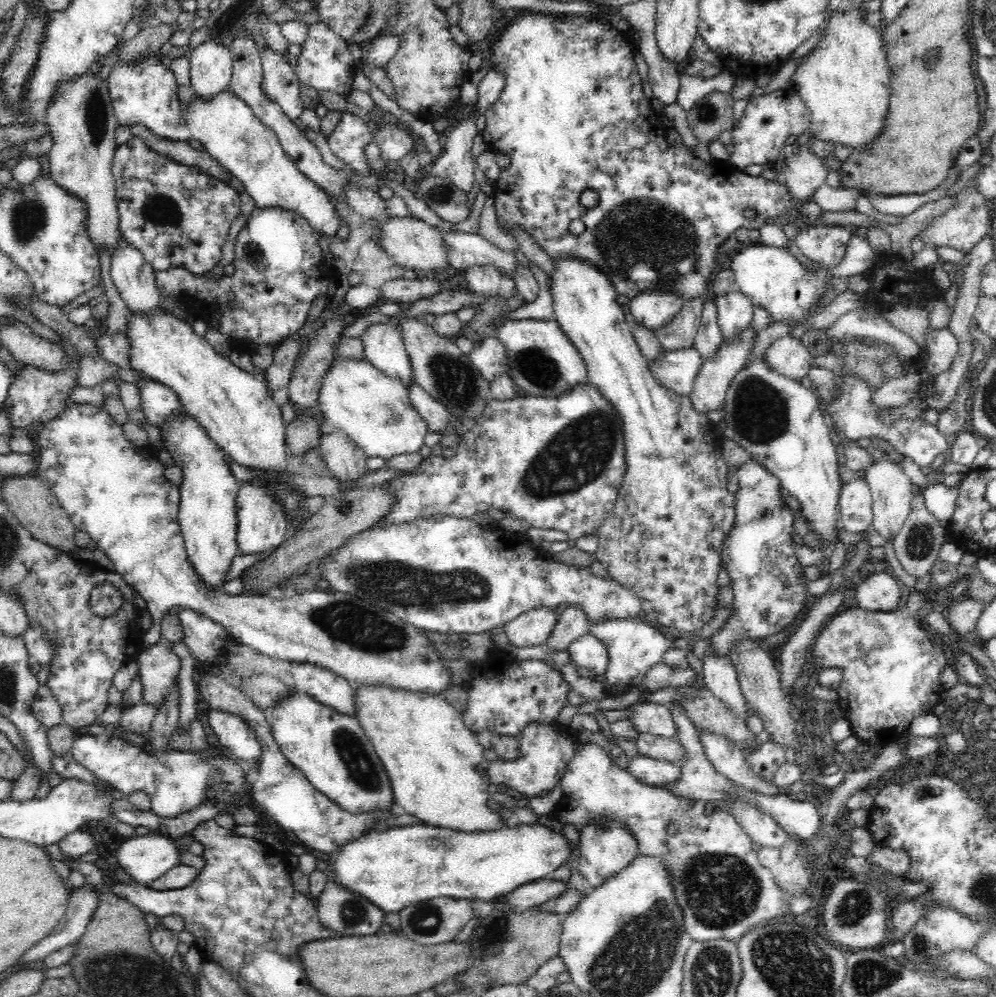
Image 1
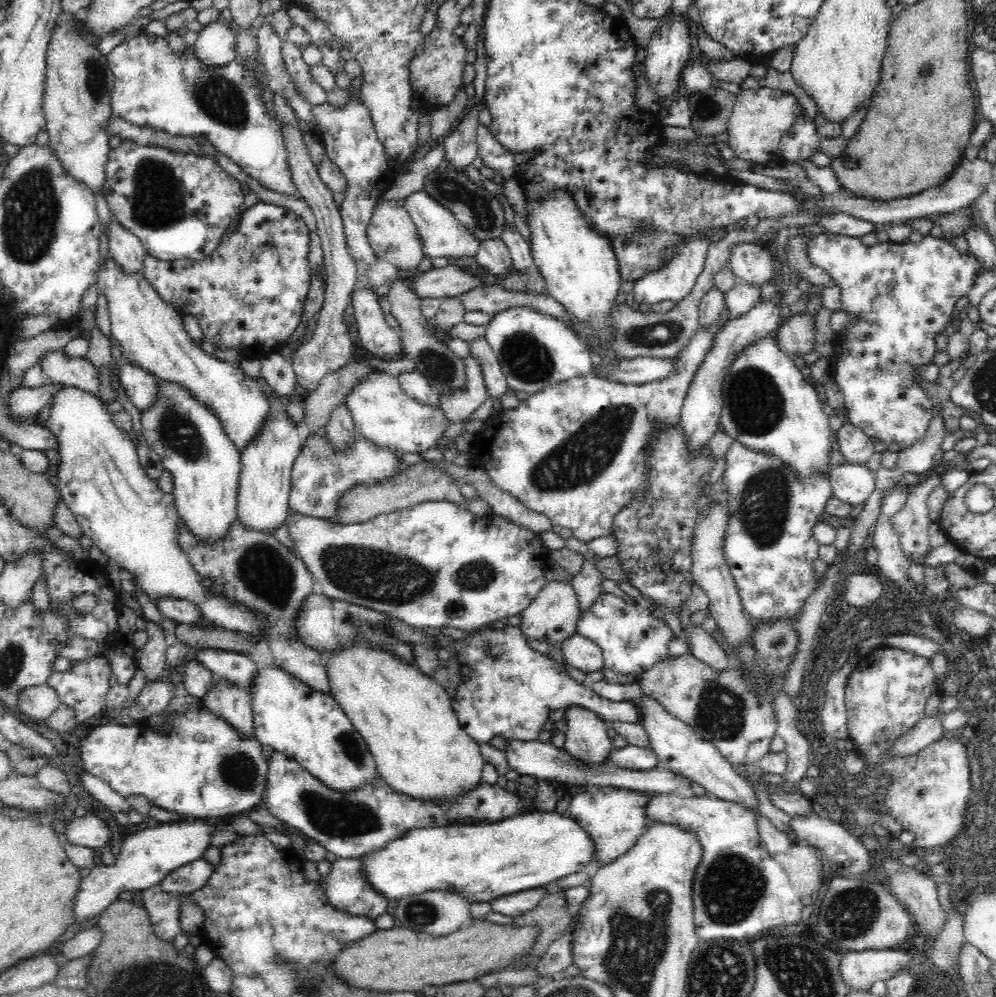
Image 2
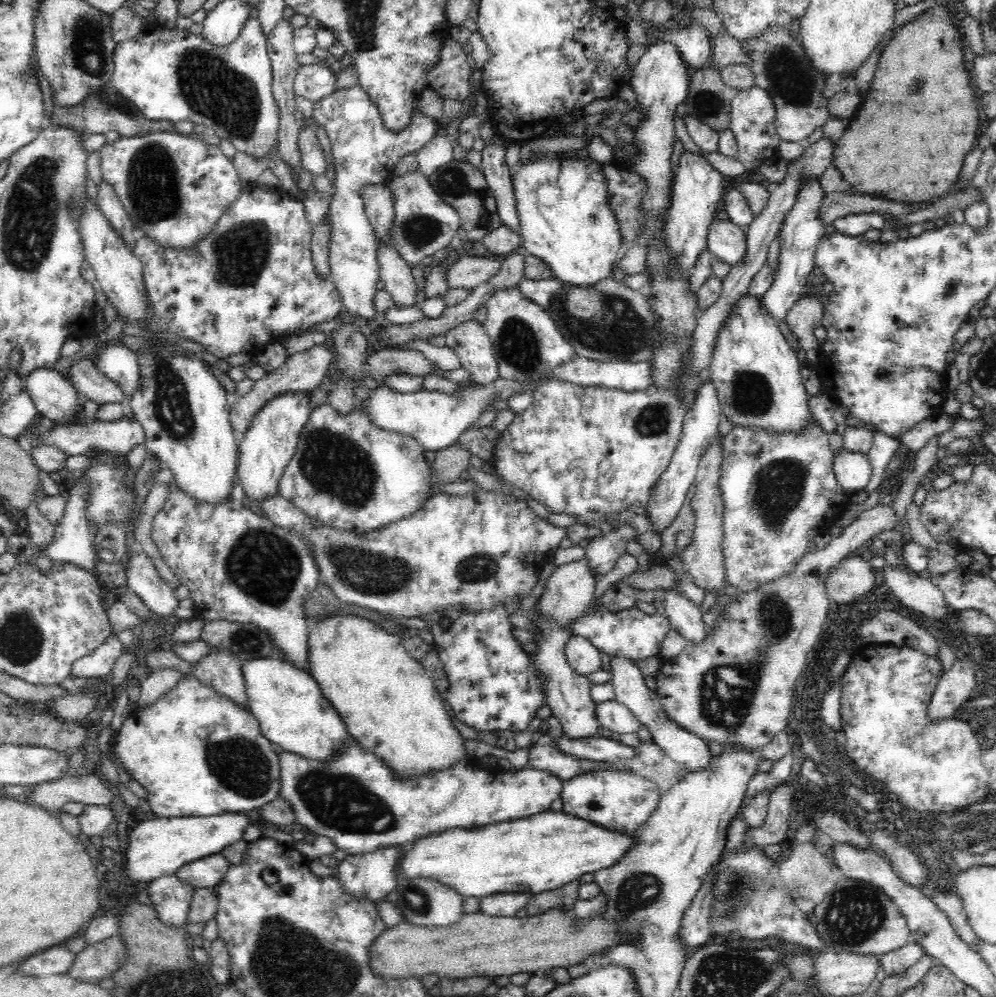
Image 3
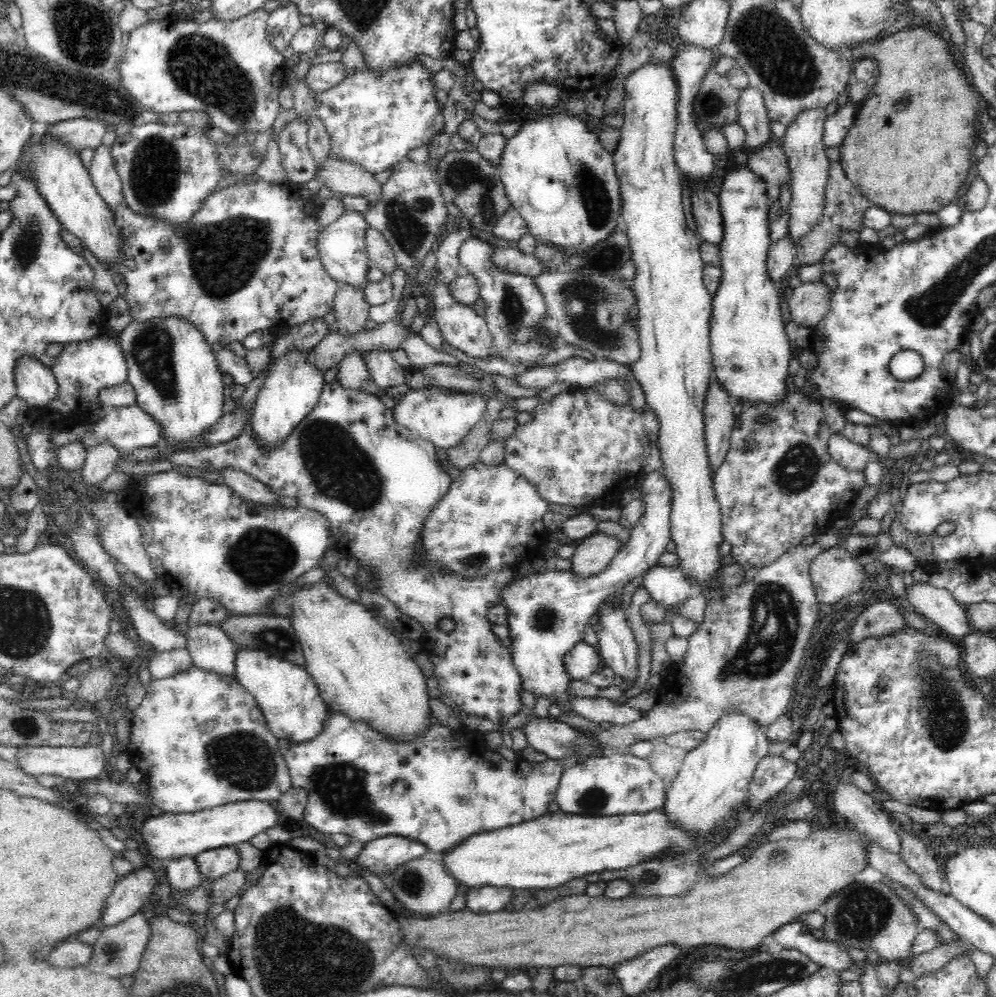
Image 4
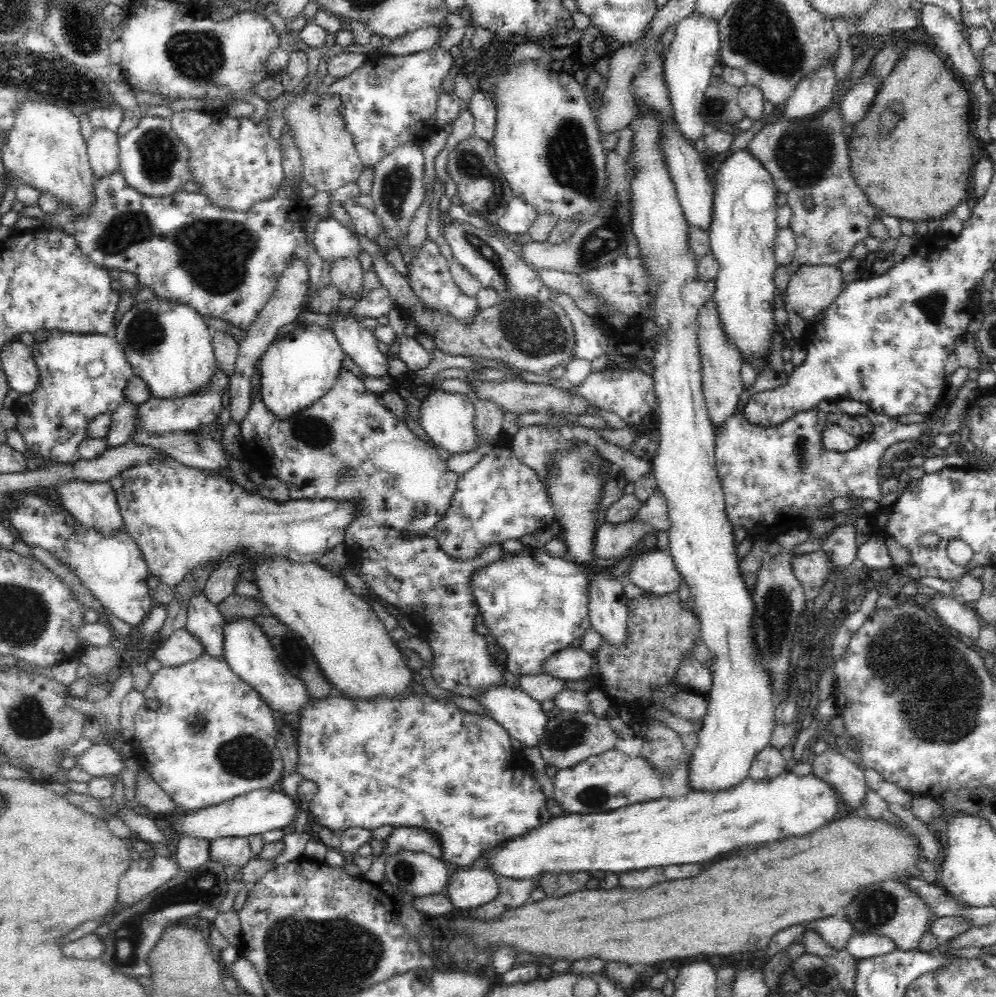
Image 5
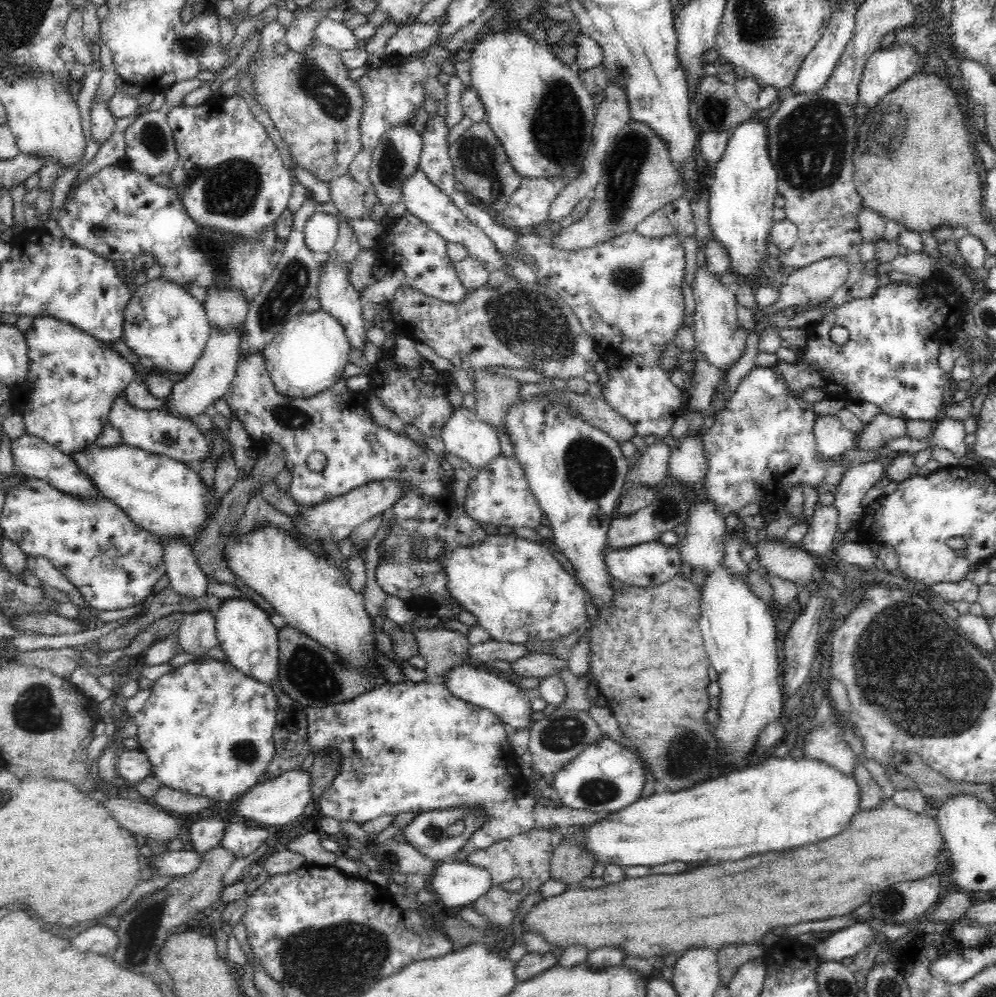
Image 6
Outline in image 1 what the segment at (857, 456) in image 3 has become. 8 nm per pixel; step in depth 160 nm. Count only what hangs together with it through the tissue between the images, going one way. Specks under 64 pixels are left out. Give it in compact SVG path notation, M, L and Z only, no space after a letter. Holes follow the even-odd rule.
M853 479L842 486L838 501L840 526L848 533L866 532L873 526L873 499L865 480Z

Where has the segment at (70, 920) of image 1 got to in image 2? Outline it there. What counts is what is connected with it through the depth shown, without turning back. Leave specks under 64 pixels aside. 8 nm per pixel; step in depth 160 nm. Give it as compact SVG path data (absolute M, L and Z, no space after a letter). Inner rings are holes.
M174 822L162 824L156 828L136 831L128 836L119 848L118 860L114 866L99 870L90 869L90 873L83 878L77 896L74 897L74 922L87 928L96 920L97 916L112 902L118 900L123 891L144 891L165 880L166 876L176 868L190 864L194 860L202 859L202 854L208 849L210 836L214 826L206 822Z

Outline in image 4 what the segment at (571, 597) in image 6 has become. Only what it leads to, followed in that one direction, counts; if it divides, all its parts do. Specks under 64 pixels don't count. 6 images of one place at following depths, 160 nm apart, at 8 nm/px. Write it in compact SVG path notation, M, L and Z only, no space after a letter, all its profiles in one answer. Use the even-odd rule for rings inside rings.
M656 471L646 476L641 483L641 500L644 505L644 512L641 519L634 525L628 543L624 548L619 549L615 557L610 561L605 571L593 577L582 577L578 579L573 572L556 572L548 570L544 574L534 574L530 578L522 578L518 582L506 584L502 588L502 602L506 605L508 614L508 626L512 634L512 654L514 666L518 669L522 679L522 686L528 692L532 692L536 698L544 697L550 699L550 704L554 703L560 707L562 712L573 711L572 701L577 699L573 694L572 684L574 680L567 674L563 664L566 653L576 644L583 640L584 626L592 618L596 607L603 604L606 596L621 590L636 576L647 572L653 565L658 564L658 558L665 552L666 544L671 540L671 500L672 492L670 483L666 477L662 477L661 471Z

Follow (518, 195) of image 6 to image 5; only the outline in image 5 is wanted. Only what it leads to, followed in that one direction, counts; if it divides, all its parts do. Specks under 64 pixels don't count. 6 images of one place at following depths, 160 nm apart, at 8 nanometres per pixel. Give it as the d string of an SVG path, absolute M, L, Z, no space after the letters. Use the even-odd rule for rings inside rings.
M514 196L509 200L505 213L497 225L507 235L515 237L518 234L524 234L536 220L537 215L536 207L524 203L520 197Z

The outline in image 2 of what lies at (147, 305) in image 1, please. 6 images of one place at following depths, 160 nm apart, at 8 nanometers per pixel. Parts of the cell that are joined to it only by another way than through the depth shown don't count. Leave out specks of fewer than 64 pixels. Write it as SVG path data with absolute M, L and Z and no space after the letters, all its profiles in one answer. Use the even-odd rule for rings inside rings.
M114 217L109 227L110 258L126 273L142 273L146 253L141 240Z

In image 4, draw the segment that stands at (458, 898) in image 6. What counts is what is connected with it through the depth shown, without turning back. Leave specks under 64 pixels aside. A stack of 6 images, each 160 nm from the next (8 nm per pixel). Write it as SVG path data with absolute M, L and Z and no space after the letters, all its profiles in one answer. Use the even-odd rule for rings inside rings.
M498 886L470 889L466 896L466 906L472 912L500 912L506 910L514 899L514 892Z

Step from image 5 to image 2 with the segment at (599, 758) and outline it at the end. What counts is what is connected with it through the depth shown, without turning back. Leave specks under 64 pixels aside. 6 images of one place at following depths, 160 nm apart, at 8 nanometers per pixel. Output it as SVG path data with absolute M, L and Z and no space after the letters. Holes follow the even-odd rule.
M587 789L571 798L568 814L577 822L595 844L593 860L589 871L597 871L607 864L612 864L626 852L630 852L648 827L645 821L646 800L650 793L630 789Z

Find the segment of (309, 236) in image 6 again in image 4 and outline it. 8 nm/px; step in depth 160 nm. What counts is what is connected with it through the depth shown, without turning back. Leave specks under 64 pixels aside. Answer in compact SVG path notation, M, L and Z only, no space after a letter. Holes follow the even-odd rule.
M345 209L338 220L335 220L319 232L317 238L319 257L326 269L326 273L334 279L338 286L352 285L352 287L356 287L362 292L369 282L367 274L370 265L365 241L366 229L370 226L363 214L364 212L357 210Z

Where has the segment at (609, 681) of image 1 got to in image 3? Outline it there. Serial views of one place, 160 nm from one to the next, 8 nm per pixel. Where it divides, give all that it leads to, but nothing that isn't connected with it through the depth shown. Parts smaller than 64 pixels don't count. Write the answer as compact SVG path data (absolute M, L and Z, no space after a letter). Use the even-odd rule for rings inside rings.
M603 595L600 596L591 612L585 612L572 626L573 635L579 635L590 640L600 651L606 652L608 658L622 655L635 663L636 660L656 657L661 652L661 644L672 630L669 620L661 613L648 614L637 608L626 608L620 612L604 610Z

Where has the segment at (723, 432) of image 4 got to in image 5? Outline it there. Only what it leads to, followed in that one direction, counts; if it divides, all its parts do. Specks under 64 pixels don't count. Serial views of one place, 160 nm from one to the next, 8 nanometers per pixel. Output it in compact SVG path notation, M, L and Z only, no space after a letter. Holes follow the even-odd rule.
M712 298L699 310L697 316L698 348L702 355L702 385L703 398L708 415L715 430L722 428L728 418L734 416L740 396L743 394L741 367L742 353L727 340L718 321L718 310L714 307Z

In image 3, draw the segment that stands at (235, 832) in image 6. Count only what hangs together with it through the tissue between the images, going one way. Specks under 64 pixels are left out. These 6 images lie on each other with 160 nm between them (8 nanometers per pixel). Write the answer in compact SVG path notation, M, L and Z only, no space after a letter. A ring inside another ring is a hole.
M216 853L178 868L174 875L193 891L200 888L214 888L226 874L228 866L230 866L229 861Z

